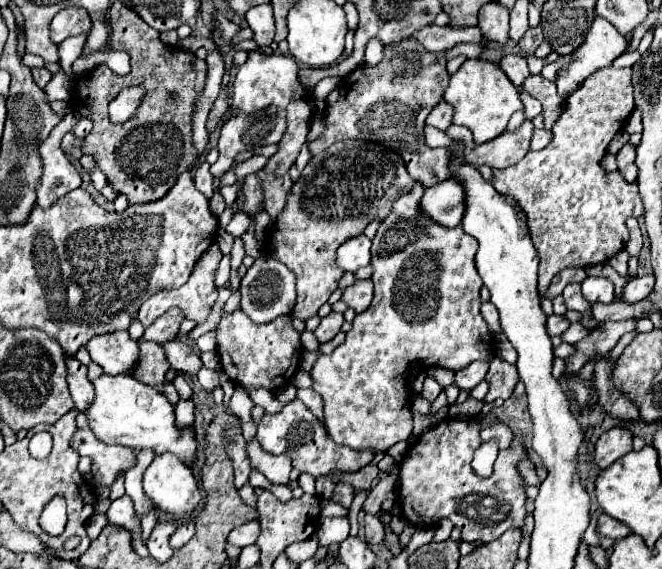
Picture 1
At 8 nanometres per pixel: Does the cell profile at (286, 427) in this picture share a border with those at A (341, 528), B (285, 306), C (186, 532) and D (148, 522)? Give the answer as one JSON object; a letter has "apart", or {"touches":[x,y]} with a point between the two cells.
{"A":"apart","B":"apart","C":"apart","D":"apart"}

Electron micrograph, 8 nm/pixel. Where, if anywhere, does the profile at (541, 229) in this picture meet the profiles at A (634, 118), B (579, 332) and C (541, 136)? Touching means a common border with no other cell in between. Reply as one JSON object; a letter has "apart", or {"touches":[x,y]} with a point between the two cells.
{"A":{"touches":[626,118]},"B":"apart","C":{"touches":[546,145]}}

